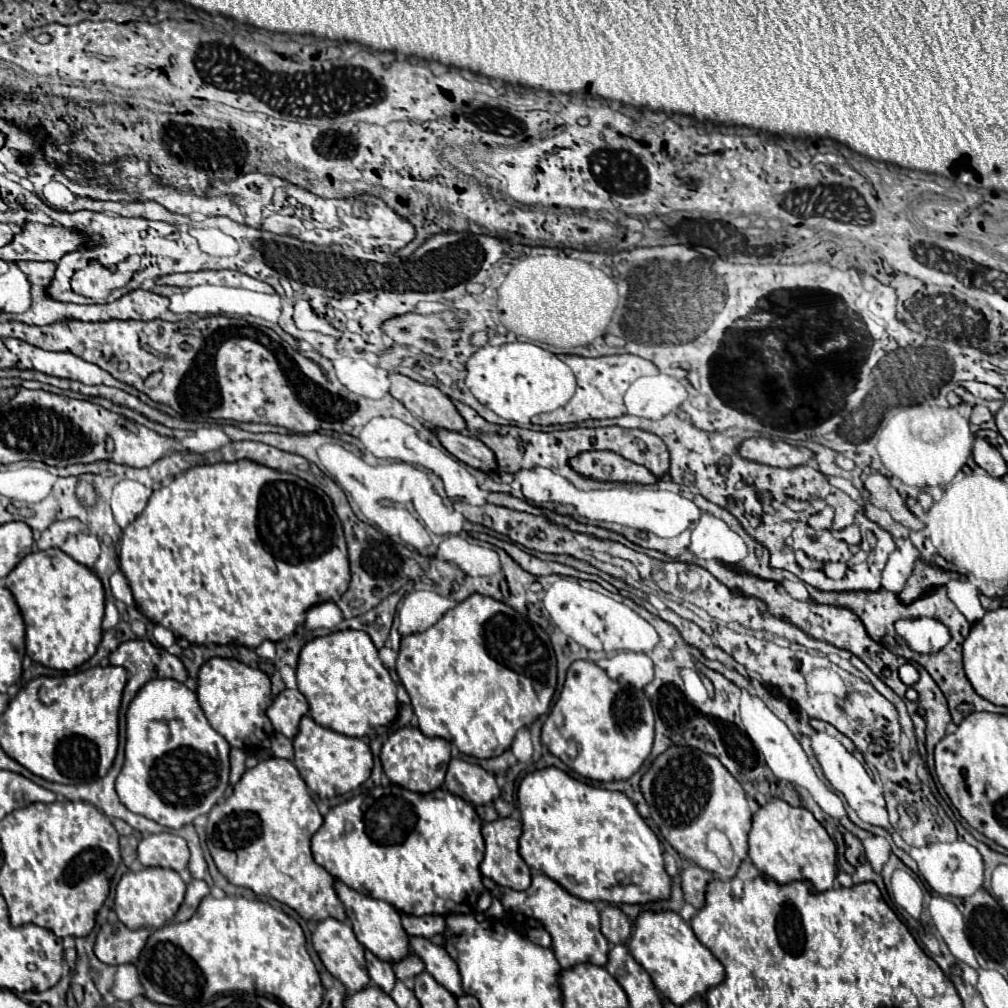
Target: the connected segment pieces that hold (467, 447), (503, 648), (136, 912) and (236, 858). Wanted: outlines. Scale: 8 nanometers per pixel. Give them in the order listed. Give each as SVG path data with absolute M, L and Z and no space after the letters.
M433 428L433 434L439 438L443 448L453 454L457 460L479 468L483 472L493 472L497 468L493 452L481 442L471 436L465 436L461 432L451 432L445 428Z
M473 594L447 610L445 616L425 632L403 636L397 674L411 696L419 730L425 736L445 738L475 758L493 758L509 750L517 730L529 726L549 710L557 686L555 654L545 630L517 614L511 606L481 594Z
M143 868L139 872L125 872L115 888L115 914L131 928L161 928L171 922L185 896L185 882L169 868Z
M267 758L261 760L257 766L245 770L241 780L233 786L233 794L223 804L215 804L207 818L207 848L219 872L231 884L251 888L257 896L271 896L281 904L293 908L305 920L345 920L345 908L333 888L333 876L323 866L319 866L311 854L309 842L311 836L321 828L323 816L319 814L317 804L309 796L307 784L289 760Z

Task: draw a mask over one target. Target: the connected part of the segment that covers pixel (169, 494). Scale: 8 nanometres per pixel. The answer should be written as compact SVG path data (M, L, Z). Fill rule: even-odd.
M237 460L237 462L219 462L219 464L203 464L185 470L179 478L173 478L169 484L155 490L145 506L145 510L131 522L121 536L121 552L119 552L121 572L129 580L133 590L135 602L139 604L141 612L155 624L169 628L175 636L183 636L193 644L239 644L247 648L257 648L265 640L283 640L285 636L293 634L297 626L305 622L305 614L311 604L321 602L337 602L343 592L349 588L351 572L347 560L347 544L343 536L343 526L339 516L335 514L333 500L307 480L267 468L263 464L255 464L253 460Z

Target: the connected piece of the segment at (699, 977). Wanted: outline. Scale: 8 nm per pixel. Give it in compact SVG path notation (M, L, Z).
M645 910L633 922L633 934L627 942L629 954L645 968L663 998L683 1006L691 998L703 994L709 986L717 986L723 976L723 964L697 940L689 922L673 910Z

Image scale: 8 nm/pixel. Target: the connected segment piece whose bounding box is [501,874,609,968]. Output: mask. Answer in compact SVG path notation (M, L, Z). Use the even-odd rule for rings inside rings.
M533 874L531 886L527 890L501 888L501 904L503 904L505 912L509 912L509 916L523 926L529 926L529 922L541 922L541 926L553 938L553 952L555 952L561 968L571 968L579 962L585 962L585 956L589 962L593 962L597 966L607 964L609 942L599 930L597 908L591 902L569 894L563 886L559 886L549 876Z

